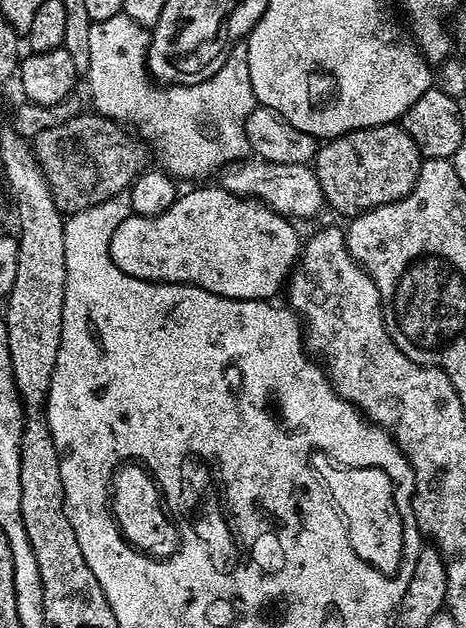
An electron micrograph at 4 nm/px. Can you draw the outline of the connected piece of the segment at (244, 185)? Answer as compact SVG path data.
M247 159L230 166L222 177L222 188L235 193L240 199L254 199L288 219L315 217L325 209L323 192L311 165L282 165L262 159Z

